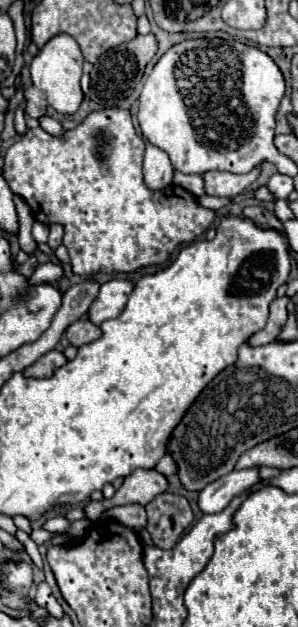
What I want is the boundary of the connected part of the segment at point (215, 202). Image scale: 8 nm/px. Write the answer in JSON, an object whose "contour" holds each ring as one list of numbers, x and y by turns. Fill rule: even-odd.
{"contour":[[205,195,205,197,201,197,199,201,201,201,203,207,215,209,215,211,230,203,230,200,227,198,213,197,213,195]]}

